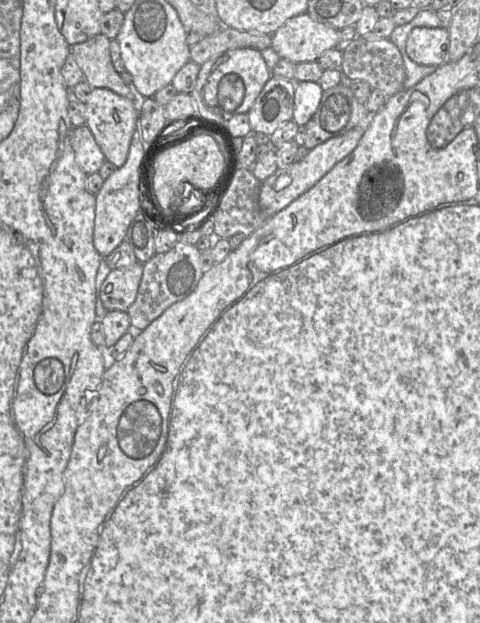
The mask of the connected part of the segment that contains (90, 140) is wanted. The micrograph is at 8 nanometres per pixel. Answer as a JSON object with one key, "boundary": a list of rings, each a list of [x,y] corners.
{"boundary":[[[87,125],[73,128],[71,146],[83,172],[87,175],[98,173],[106,158]]]}

